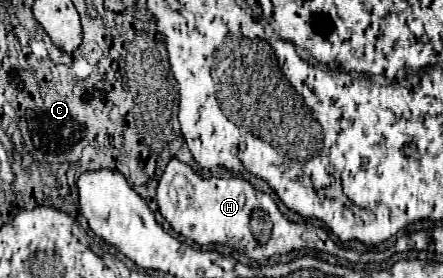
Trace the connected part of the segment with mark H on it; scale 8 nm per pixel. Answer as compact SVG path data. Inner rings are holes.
M170 159L160 175L156 187L156 201L162 217L172 225L172 229L198 245L230 245L248 257L260 261L276 253L290 253L294 249L318 249L338 253L338 245L330 239L324 229L316 229L312 223L292 223L276 207L274 199L258 189L254 189L242 177L200 177L190 165ZM252 221L252 231L250 231Z

